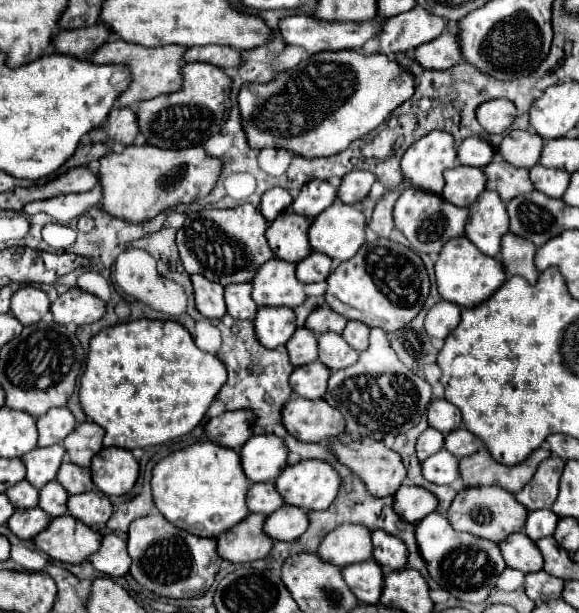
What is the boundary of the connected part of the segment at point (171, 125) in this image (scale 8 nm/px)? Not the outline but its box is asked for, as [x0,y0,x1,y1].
[139,63,233,149]

